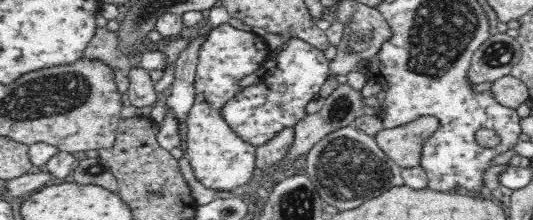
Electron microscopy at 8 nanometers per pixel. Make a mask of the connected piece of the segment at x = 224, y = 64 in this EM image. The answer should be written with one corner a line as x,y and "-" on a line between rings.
229,23
221,24
210,30
205,41
200,48
200,60
197,65
194,80
195,101
192,108
186,114
186,152
185,155
189,158
190,166
195,178
202,183
206,188
215,192
230,191
237,186
246,184
252,178
254,172
254,146
242,141
236,133
228,127
226,121
222,119
220,110
222,104
226,100
230,100
232,96
236,96
240,92
240,78
252,74
258,70
260,66
269,60
269,49
263,36
256,35
252,31
239,30
234,28

